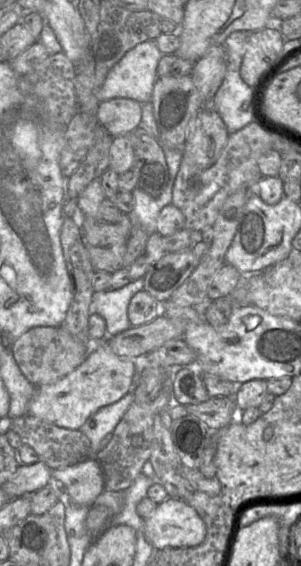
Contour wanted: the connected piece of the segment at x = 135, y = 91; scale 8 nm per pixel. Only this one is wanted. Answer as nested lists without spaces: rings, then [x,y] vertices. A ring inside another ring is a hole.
[[[147,40],[130,49],[110,69],[103,85],[97,92],[100,102],[112,98],[130,98],[142,103],[142,115],[140,126],[145,128],[152,136],[158,139],[159,130],[153,113],[151,103],[152,92],[157,80],[157,66],[163,54],[158,49],[155,40]]]

